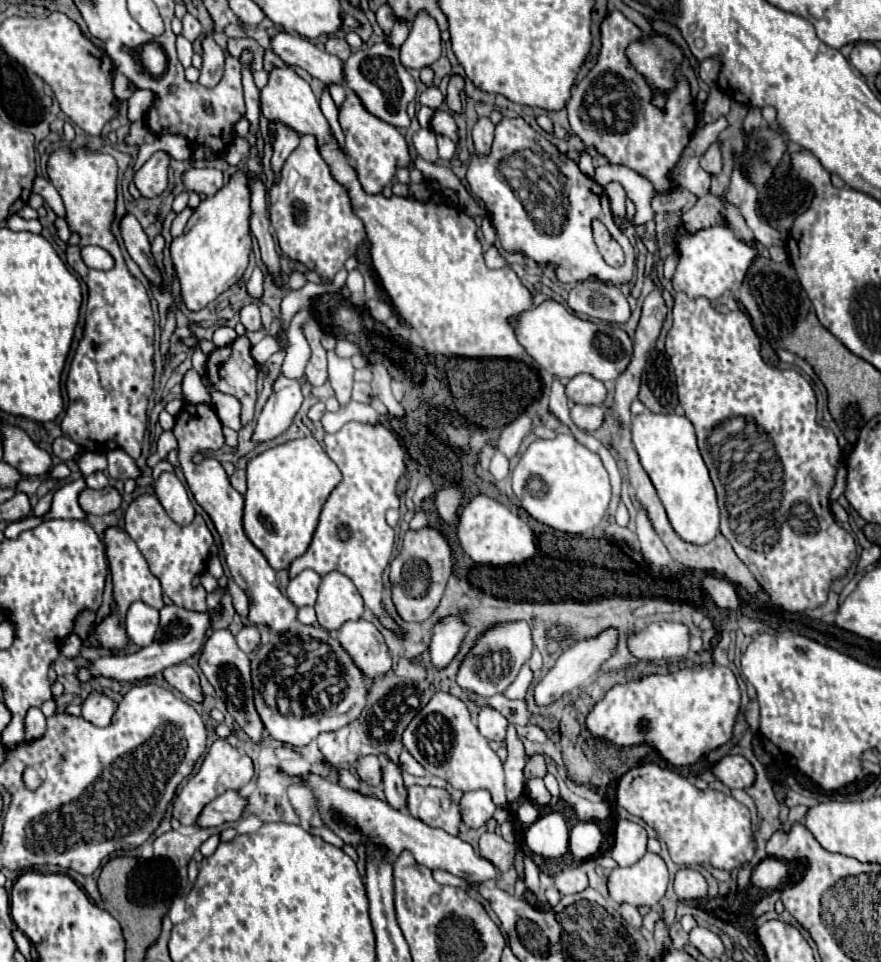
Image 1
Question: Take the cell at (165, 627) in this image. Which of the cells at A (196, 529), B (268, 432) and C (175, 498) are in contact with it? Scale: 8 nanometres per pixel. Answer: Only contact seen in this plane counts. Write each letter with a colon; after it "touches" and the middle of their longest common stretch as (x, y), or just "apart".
A: touches (189, 609)
B: apart
C: apart

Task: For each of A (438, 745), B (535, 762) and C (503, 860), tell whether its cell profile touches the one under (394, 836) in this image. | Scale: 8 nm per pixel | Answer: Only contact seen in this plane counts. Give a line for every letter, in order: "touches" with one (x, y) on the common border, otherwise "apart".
A: apart
B: apart
C: touches (489, 860)

